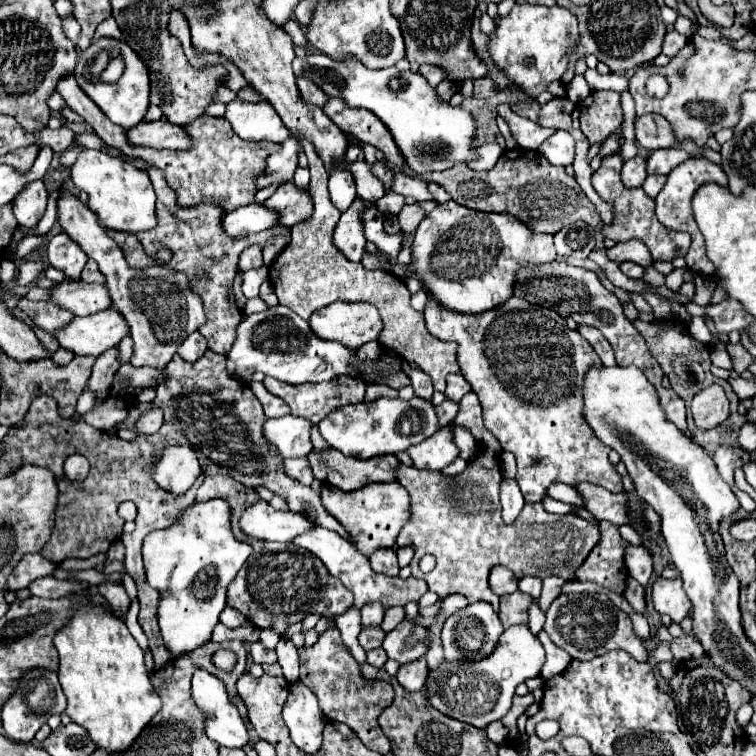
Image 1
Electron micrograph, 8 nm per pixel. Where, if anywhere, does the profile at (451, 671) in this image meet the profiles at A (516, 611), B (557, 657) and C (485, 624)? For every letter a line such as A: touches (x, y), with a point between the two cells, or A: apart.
A: touches (515, 624)
B: touches (544, 651)
C: touches (479, 659)

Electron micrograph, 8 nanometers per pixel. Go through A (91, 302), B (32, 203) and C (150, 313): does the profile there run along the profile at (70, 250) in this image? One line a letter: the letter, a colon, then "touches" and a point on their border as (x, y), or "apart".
A: touches (72, 280)
B: apart
C: touches (76, 243)

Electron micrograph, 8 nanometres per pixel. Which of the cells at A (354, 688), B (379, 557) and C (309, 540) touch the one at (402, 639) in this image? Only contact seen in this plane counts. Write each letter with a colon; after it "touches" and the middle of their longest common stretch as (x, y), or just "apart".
A: apart
B: apart
C: touches (410, 601)

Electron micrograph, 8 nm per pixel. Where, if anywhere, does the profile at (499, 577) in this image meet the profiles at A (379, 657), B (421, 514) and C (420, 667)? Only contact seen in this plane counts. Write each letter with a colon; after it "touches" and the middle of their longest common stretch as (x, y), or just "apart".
A: apart
B: touches (490, 572)
C: apart

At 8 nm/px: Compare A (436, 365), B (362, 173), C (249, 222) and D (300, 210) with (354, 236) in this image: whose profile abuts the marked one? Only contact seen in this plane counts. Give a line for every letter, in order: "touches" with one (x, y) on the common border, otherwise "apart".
A: touches (337, 247)
B: touches (363, 200)
C: apart
D: apart

